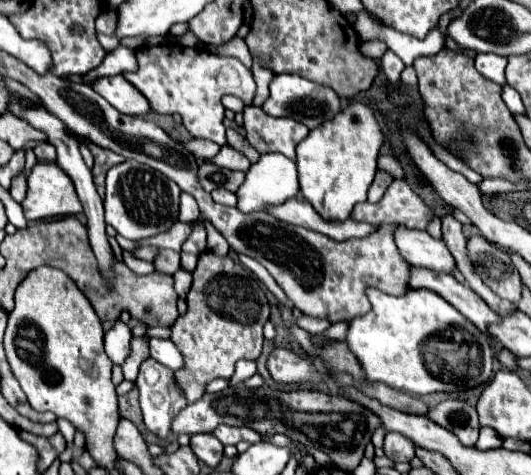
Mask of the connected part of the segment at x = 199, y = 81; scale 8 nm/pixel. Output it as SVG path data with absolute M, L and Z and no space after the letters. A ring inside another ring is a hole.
M163 41L155 47L139 47L135 51L135 57L139 65L137 71L127 71L123 77L145 95L155 113L179 113L185 129L193 137L211 139L217 145L227 145L221 97L237 95L245 105L249 105L255 95L253 75L239 59L215 55L201 47L189 49L171 41Z

